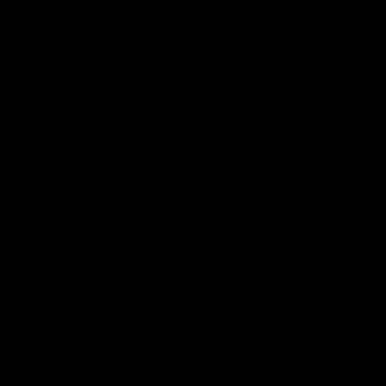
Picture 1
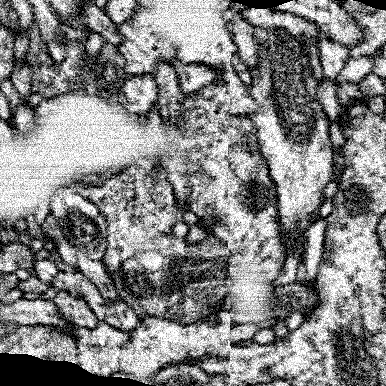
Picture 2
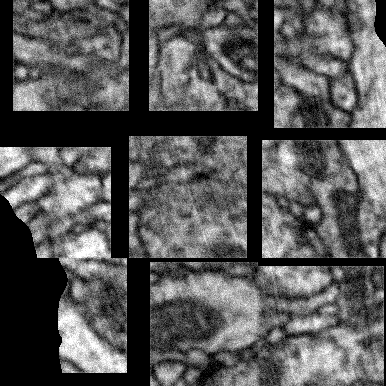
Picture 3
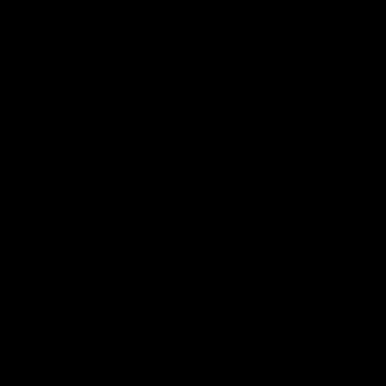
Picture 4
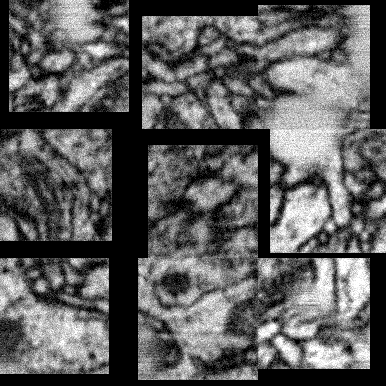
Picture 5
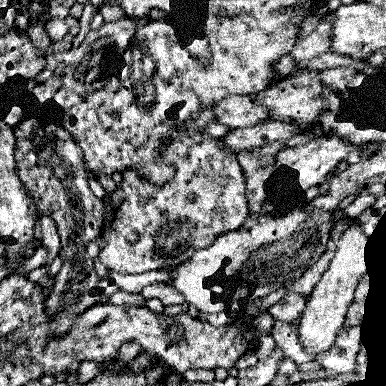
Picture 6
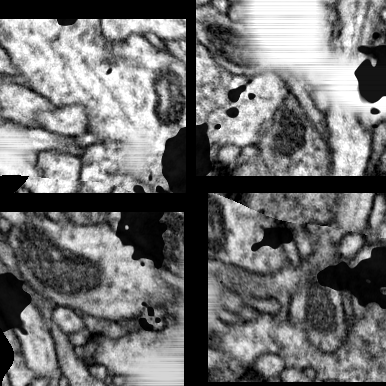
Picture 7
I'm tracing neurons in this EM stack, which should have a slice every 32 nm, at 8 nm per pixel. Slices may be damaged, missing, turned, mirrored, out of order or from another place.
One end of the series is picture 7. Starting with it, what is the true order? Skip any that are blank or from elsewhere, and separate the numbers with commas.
7, 6, 3, 2, 5

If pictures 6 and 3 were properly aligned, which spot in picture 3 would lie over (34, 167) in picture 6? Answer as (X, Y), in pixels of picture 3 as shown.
(336, 175)

